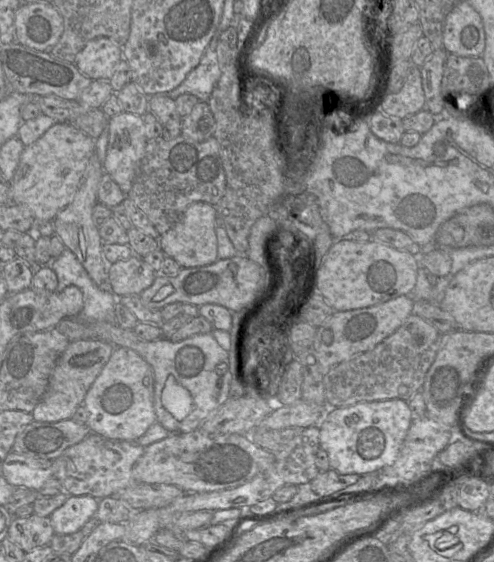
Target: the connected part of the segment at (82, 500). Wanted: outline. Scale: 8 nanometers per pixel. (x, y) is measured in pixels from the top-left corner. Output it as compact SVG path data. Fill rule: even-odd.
M68 496L65 503L51 515L55 534L66 535L80 530L84 524L95 517L99 500L90 496Z

